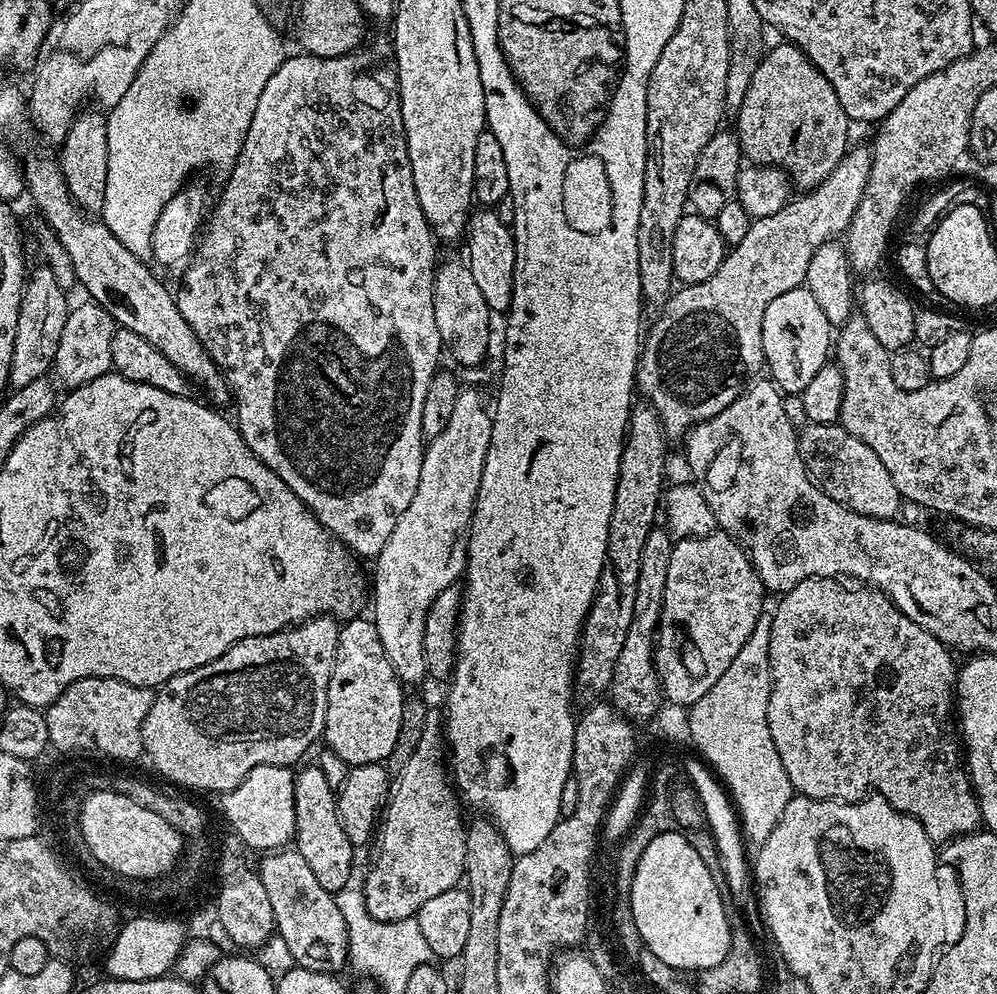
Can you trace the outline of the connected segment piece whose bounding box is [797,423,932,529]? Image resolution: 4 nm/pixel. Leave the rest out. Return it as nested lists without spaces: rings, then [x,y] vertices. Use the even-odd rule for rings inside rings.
[[[805,423],[797,433],[797,440],[799,454],[807,468],[808,477],[830,499],[863,516],[880,519],[895,519],[900,514],[898,512],[902,505],[900,518],[904,524],[923,529],[928,526],[927,523],[932,518],[931,511],[920,503],[904,502],[893,478],[887,473],[886,466],[879,461],[878,454],[839,423]]]

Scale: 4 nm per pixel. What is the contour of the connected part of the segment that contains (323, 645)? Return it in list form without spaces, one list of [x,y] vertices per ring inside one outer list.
[[[325,614],[314,616],[304,621],[303,624],[293,624],[281,632],[271,632],[265,636],[248,636],[239,640],[226,654],[214,658],[214,662],[206,662],[206,666],[198,666],[194,670],[186,670],[165,684],[155,689],[156,697],[150,706],[150,714],[146,714],[140,737],[144,743],[143,755],[152,759],[152,764],[172,784],[181,784],[184,788],[197,788],[200,792],[217,792],[223,794],[234,790],[254,770],[254,766],[282,766],[287,768],[295,765],[295,760],[300,760],[308,752],[308,747],[315,740],[319,741],[324,735],[326,722],[326,694],[330,686],[330,674],[334,670],[334,658],[338,654],[338,634],[341,625],[335,616]]]

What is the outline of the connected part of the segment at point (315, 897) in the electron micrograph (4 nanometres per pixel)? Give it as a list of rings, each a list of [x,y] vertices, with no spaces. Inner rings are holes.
[[[295,848],[275,849],[265,853],[260,866],[256,868],[257,876],[269,895],[271,909],[276,920],[276,932],[286,942],[287,949],[295,958],[297,967],[314,970],[315,972],[335,973],[347,965],[349,932],[342,910],[338,909],[335,895],[322,886],[322,882],[314,875],[314,870],[306,863],[306,858]]]

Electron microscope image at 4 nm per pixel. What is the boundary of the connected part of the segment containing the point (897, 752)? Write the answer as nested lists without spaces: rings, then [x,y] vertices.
[[[815,576],[809,580],[798,582],[798,586],[794,586],[789,592],[783,593],[779,597],[780,600],[776,604],[776,612],[771,613],[772,625],[770,626],[770,666],[772,667],[772,689],[770,690],[770,706],[768,707],[768,725],[770,726],[770,736],[774,738],[774,746],[778,746],[778,758],[782,758],[782,766],[786,770],[786,774],[790,778],[793,789],[799,795],[809,796],[815,800],[839,800],[841,802],[855,802],[864,799],[865,796],[873,792],[875,795],[886,798],[886,802],[890,802],[890,806],[894,806],[899,812],[905,812],[906,815],[912,816],[918,822],[922,822],[922,826],[926,830],[926,834],[937,846],[943,846],[949,840],[953,840],[956,836],[965,836],[968,832],[975,832],[981,827],[980,819],[980,803],[976,797],[976,792],[972,788],[972,781],[968,775],[966,767],[966,756],[962,751],[962,737],[958,731],[957,721],[954,719],[954,689],[956,686],[956,673],[958,671],[957,661],[952,661],[953,653],[948,645],[943,644],[938,638],[934,638],[934,634],[930,634],[922,626],[918,626],[918,622],[914,622],[910,618],[906,618],[906,614],[902,614],[902,610],[898,610],[894,606],[894,602],[889,596],[884,595],[879,590],[873,590],[868,586],[852,586],[856,588],[847,588],[847,583],[841,582],[839,579],[831,576]]]

